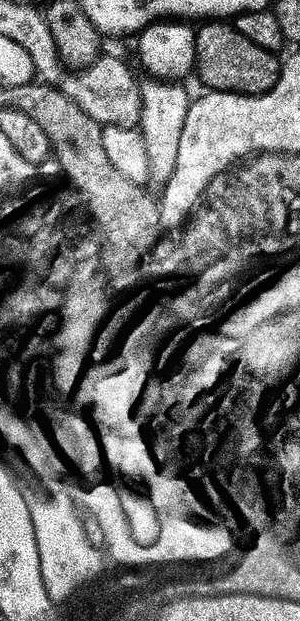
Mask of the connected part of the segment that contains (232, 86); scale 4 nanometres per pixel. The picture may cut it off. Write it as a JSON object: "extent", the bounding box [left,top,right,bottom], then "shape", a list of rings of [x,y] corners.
{"extent":[195,21,281,95],"shape":[[[207,21],[196,30],[195,71],[197,78],[207,86],[208,92],[224,91],[226,95],[267,95],[279,84],[281,59],[278,54],[261,49],[260,45],[255,45],[248,37],[242,36],[230,22]]]}

